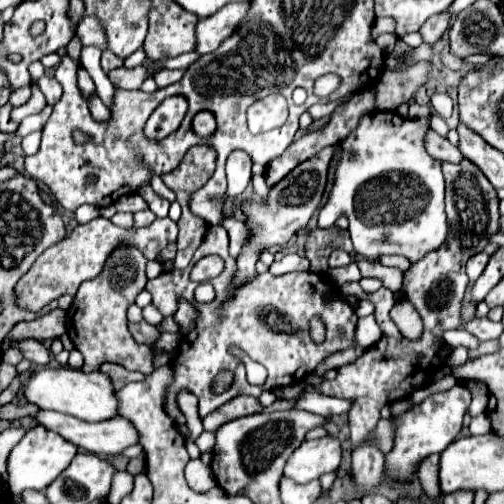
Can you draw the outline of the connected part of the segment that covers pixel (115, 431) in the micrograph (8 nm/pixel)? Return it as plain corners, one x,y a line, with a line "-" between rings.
40,410
36,414
38,422
42,422
46,428
58,432
60,436
64,436
66,440
70,440
72,444
76,444
78,448
82,450
88,450
92,454
106,454
106,456
116,456
116,454
122,454
128,446
134,446
140,436
138,436
138,430
134,430
134,424
122,416
116,416
112,420
104,420
104,422
84,422
80,418
74,418
74,416
68,416
68,414
60,414
60,412
52,412
52,410

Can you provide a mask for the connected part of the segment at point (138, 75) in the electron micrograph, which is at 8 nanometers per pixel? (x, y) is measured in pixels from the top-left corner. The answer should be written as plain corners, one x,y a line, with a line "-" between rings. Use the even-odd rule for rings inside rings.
146,58
140,66
134,66
134,68
124,68
124,66
122,68
116,68
112,72
108,72
108,78
118,88
138,90
146,78
152,78
156,74
156,68
152,66
152,62
154,60

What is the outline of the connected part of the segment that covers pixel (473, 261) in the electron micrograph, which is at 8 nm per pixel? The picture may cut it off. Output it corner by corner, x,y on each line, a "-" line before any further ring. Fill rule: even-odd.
480,252
480,254
472,256
472,258
466,262
468,278
470,278
470,280
476,280
476,278
482,274
482,270
486,268
486,264
488,264
488,254
486,254
486,252

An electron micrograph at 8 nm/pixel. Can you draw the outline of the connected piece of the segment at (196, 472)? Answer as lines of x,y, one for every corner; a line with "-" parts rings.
190,460
186,464
186,482
194,492
206,492
216,486
210,466
204,466
202,460

